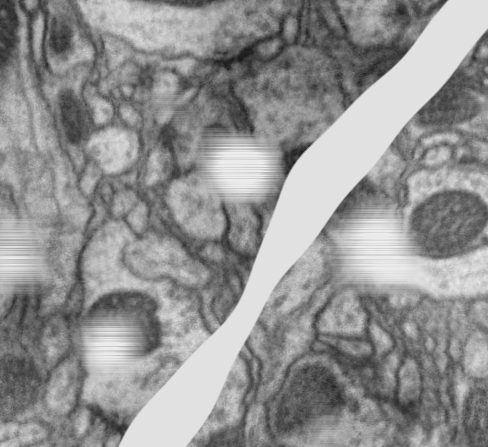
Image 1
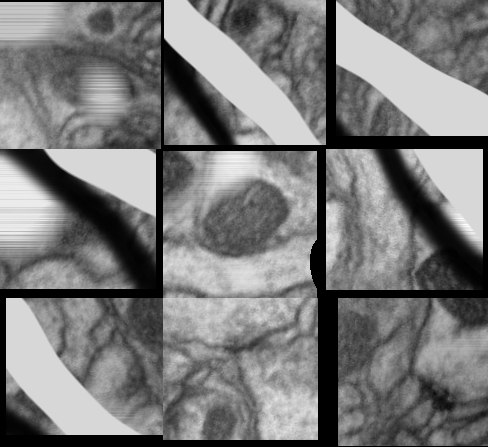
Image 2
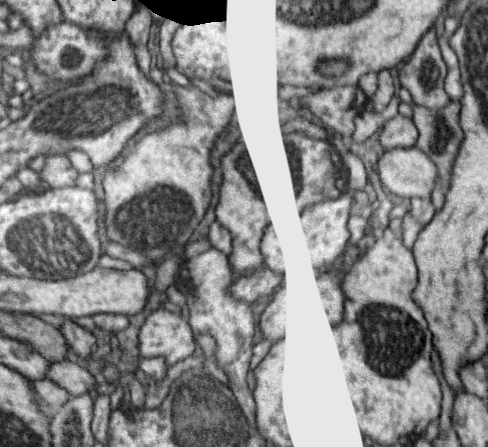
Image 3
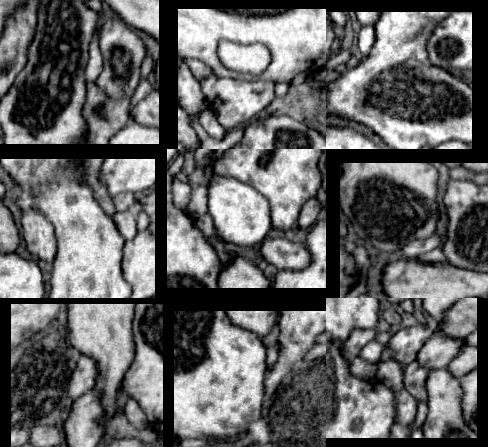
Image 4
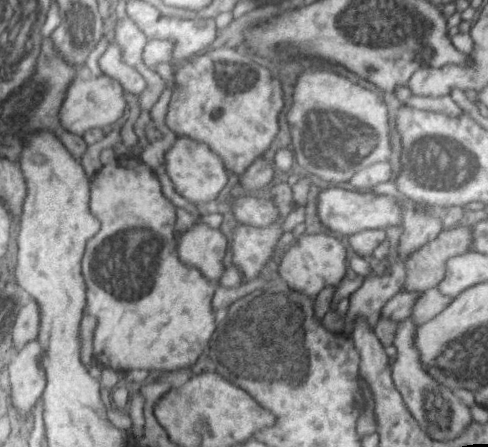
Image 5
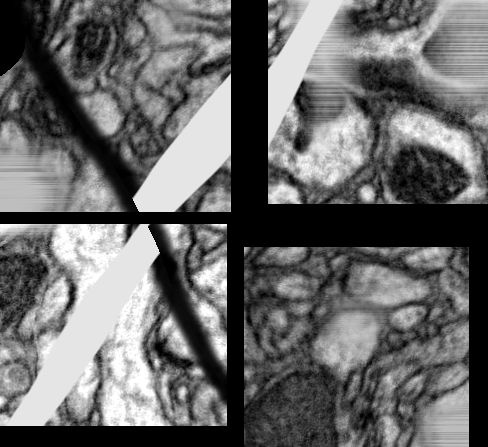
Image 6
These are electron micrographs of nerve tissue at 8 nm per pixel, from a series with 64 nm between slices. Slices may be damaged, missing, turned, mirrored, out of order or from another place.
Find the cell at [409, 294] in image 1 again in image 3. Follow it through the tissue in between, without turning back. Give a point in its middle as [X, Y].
[113, 322]

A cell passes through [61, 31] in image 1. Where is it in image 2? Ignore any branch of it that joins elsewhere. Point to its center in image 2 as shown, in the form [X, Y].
[252, 27]

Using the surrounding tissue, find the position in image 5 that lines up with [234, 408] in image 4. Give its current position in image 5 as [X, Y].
[184, 338]

